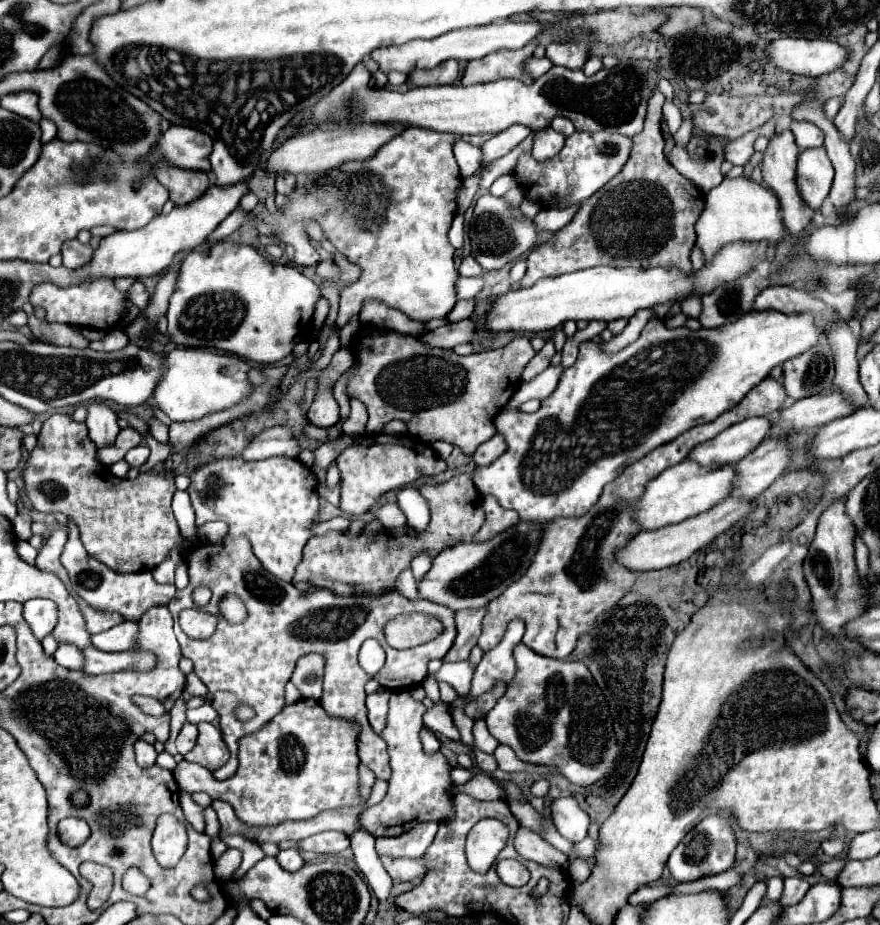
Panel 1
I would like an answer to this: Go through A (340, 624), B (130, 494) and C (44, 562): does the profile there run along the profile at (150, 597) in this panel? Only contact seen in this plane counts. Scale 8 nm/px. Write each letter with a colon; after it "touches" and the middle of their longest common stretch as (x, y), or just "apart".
A: touches (172, 598)
B: touches (100, 560)
C: touches (62, 552)

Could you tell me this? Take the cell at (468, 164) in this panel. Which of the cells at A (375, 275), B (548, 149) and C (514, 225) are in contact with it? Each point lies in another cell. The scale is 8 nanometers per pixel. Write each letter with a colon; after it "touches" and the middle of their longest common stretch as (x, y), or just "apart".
A: touches (455, 158)
B: apart
C: apart

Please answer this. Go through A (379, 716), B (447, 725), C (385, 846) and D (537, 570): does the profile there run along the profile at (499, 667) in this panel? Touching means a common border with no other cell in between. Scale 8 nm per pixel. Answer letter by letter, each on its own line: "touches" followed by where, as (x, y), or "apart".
A: apart
B: apart
C: apart
D: touches (507, 629)

